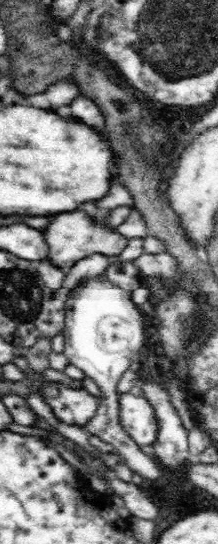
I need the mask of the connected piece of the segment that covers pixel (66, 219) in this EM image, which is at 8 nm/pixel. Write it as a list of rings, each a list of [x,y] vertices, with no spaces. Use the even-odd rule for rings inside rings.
[[[84,211],[46,215],[46,225],[42,225],[42,229],[38,229],[38,231],[44,233],[43,241],[48,243],[48,259],[52,260],[52,264],[65,270],[69,270],[78,261],[94,254],[106,255],[106,258],[120,258],[130,241],[130,238],[124,236],[116,228],[101,227]]]

